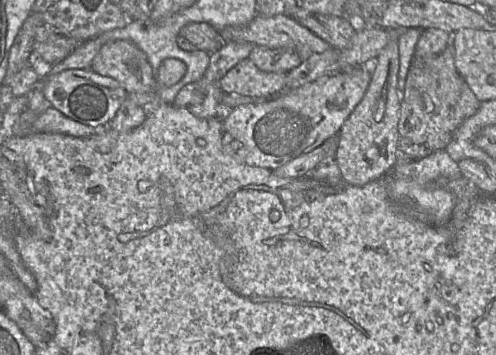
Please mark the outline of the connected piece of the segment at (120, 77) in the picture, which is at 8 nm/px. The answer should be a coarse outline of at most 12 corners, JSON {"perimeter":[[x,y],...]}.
{"perimeter":[[133,42],[104,44],[90,69],[128,94],[155,90],[155,74]]}

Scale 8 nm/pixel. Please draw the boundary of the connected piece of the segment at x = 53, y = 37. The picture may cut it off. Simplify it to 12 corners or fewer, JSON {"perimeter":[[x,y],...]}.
{"perimeter":[[48,26],[38,29],[32,50],[55,65],[77,43]]}

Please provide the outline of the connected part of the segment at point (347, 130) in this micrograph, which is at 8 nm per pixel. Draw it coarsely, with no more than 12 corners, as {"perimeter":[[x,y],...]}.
{"perimeter":[[394,36],[339,130],[349,186],[398,160],[401,100]]}

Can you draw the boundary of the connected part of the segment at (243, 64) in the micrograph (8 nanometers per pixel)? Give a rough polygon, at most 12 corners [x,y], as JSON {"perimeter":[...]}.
{"perimeter":[[245,58],[219,81],[225,94],[264,100],[285,90],[287,73]]}

